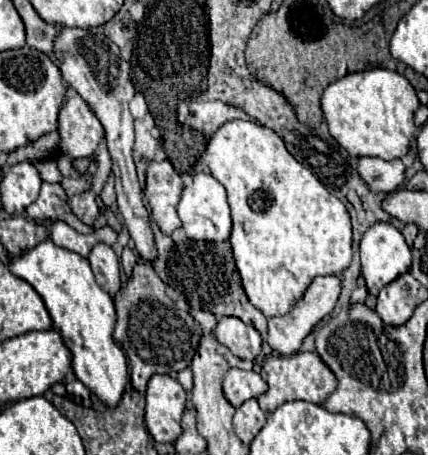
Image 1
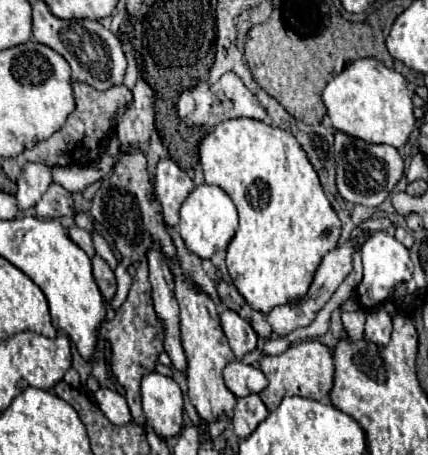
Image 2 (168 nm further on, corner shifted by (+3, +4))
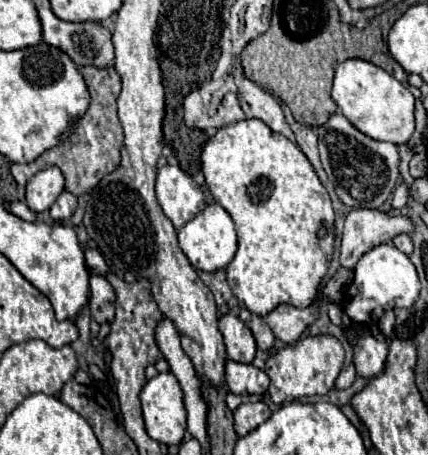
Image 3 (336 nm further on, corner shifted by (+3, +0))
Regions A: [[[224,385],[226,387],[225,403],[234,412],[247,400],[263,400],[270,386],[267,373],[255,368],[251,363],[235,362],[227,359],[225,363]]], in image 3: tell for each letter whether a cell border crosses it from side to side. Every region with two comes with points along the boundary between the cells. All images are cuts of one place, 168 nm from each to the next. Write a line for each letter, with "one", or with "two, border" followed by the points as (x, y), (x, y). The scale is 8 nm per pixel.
A: two, border (227, 391), (239, 395), (263, 395)

